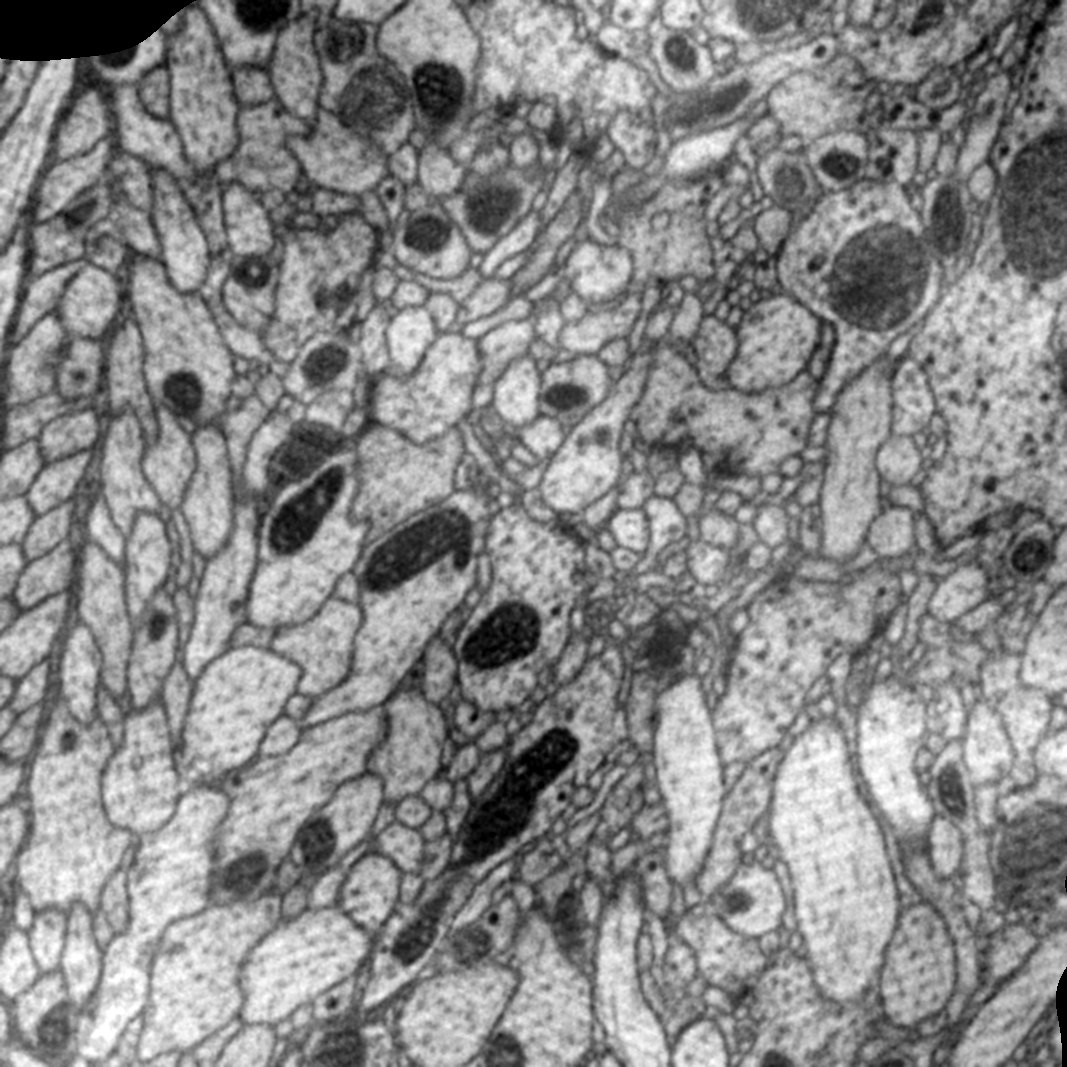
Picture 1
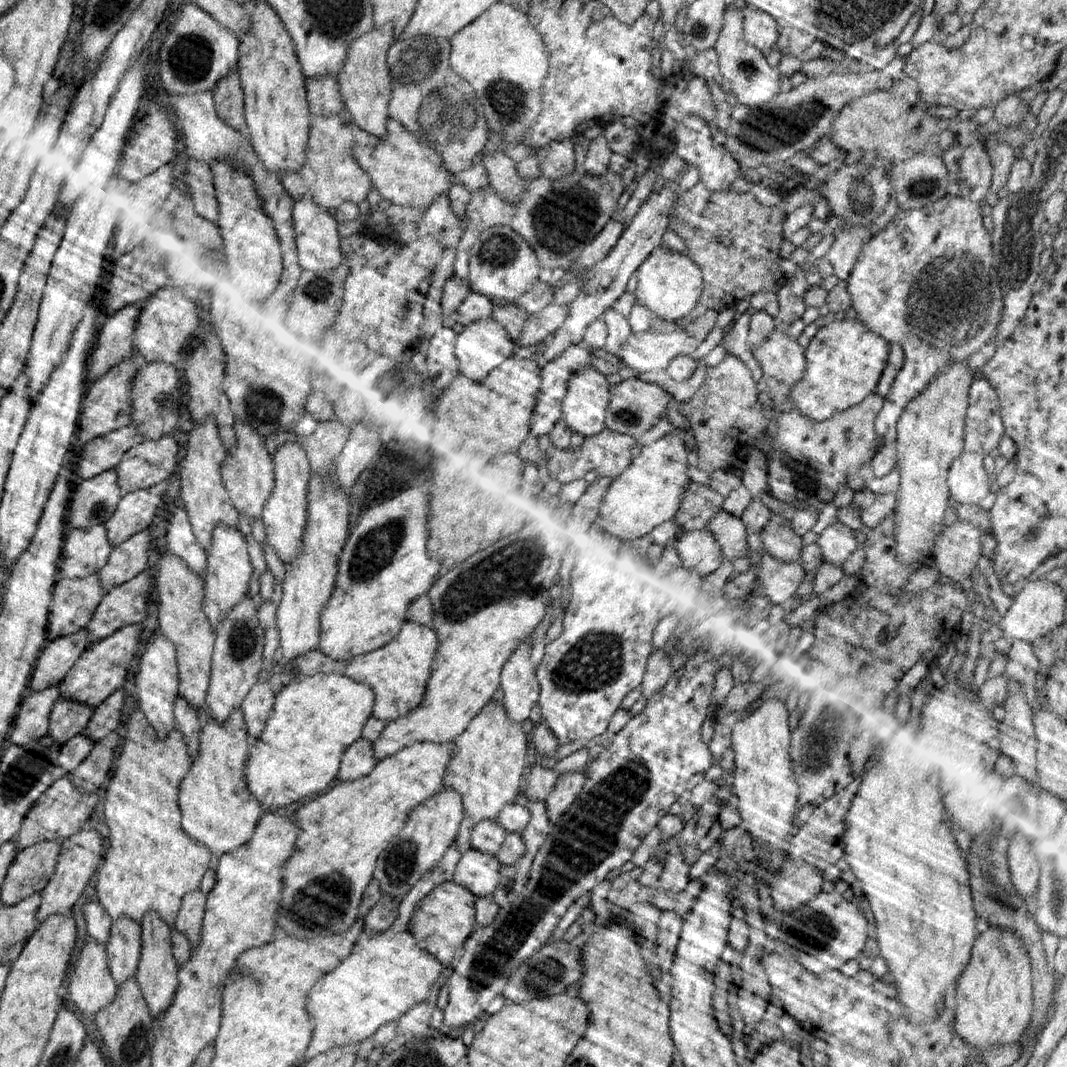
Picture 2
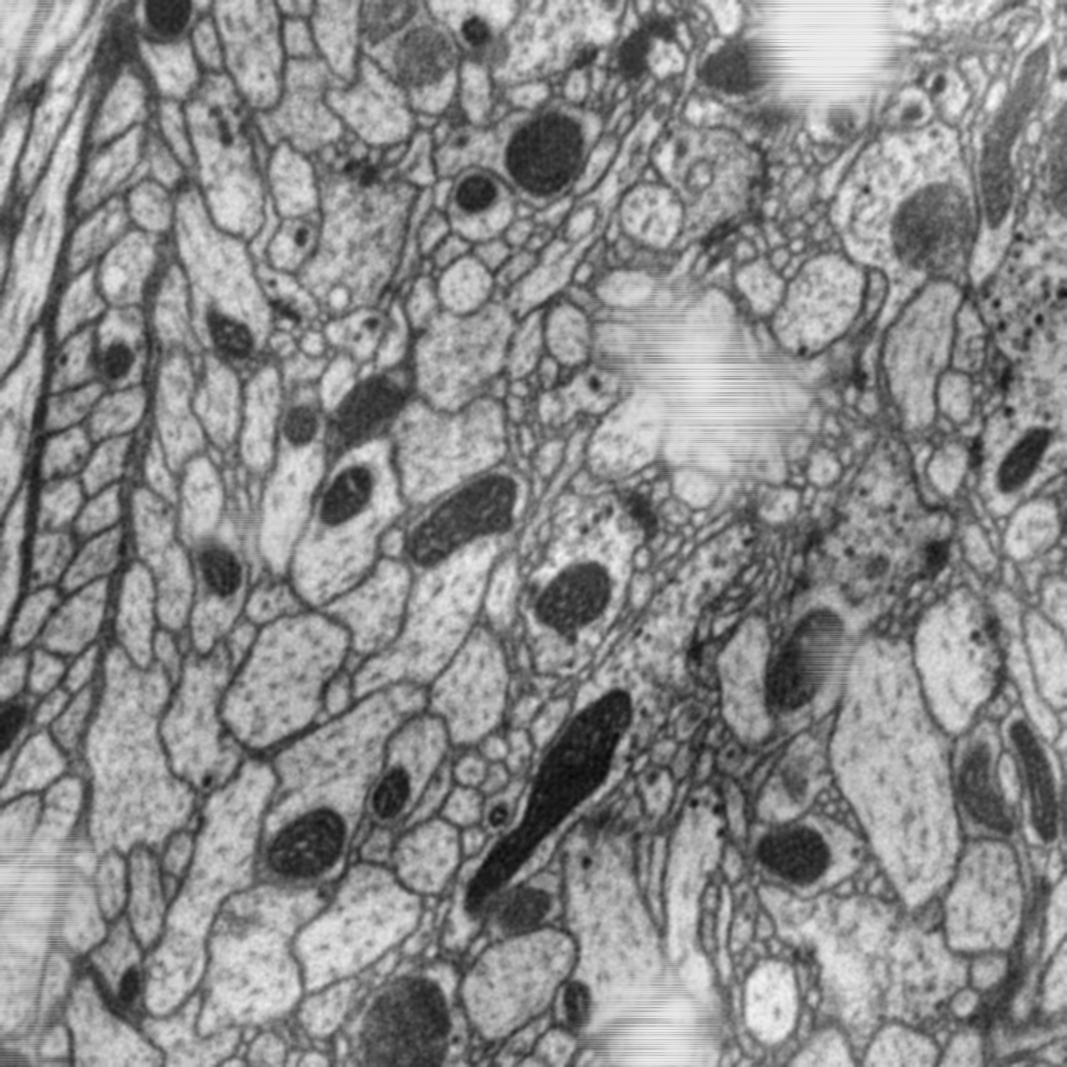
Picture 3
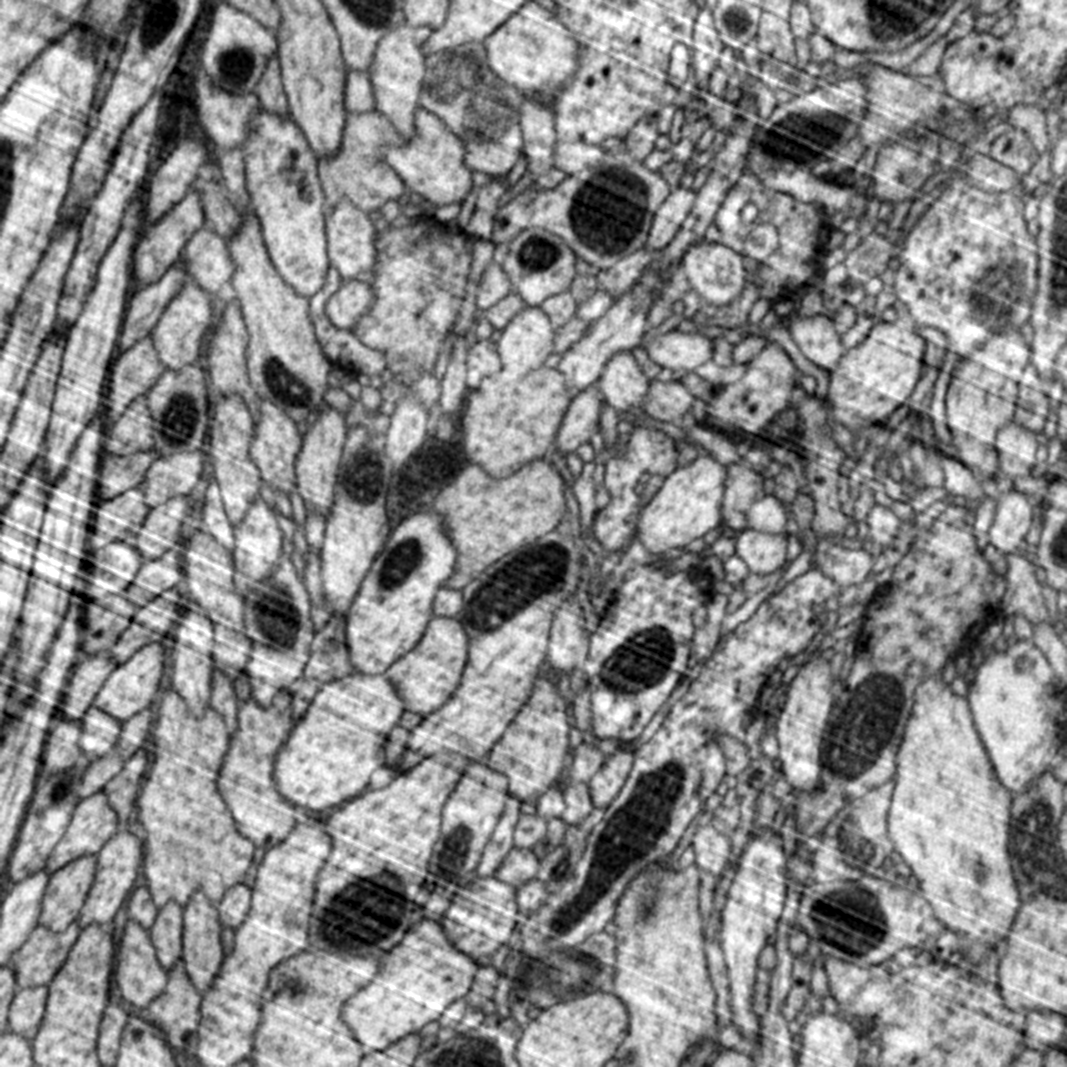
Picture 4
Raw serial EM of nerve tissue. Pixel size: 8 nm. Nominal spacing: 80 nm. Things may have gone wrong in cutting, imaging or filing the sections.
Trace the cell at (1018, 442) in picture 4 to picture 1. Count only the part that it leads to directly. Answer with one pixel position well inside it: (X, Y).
(899, 461)

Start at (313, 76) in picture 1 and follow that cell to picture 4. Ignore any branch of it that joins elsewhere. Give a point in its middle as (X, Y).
(398, 68)

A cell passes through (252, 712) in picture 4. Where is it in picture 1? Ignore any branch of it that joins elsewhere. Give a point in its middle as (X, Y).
(140, 789)

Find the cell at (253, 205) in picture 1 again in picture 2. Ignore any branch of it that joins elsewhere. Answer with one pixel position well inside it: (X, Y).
(316, 233)

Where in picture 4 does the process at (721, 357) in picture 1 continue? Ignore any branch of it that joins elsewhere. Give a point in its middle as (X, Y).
(816, 337)

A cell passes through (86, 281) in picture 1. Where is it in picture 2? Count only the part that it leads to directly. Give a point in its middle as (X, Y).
(167, 322)

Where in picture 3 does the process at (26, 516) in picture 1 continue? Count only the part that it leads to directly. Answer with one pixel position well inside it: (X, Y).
(56, 503)

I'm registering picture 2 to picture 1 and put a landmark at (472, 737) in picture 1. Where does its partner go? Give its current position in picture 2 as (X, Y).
(554, 765)

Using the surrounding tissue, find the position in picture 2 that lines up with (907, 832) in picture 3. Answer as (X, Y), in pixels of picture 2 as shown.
(916, 912)

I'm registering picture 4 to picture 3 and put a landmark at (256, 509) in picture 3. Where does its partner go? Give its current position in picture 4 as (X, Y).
(320, 569)

